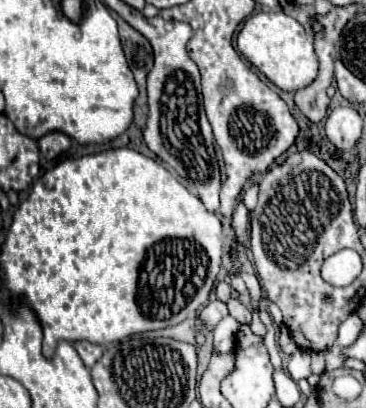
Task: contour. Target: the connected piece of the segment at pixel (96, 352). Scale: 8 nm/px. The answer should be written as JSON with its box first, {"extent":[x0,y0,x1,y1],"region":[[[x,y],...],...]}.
{"extent":[74,342,104,368],"region":[[[76,342],[74,348],[80,354],[80,358],[86,364],[86,368],[92,368],[94,362],[98,362],[98,358],[102,358],[102,354],[104,354],[104,348],[102,346],[90,344],[90,342]]]}

